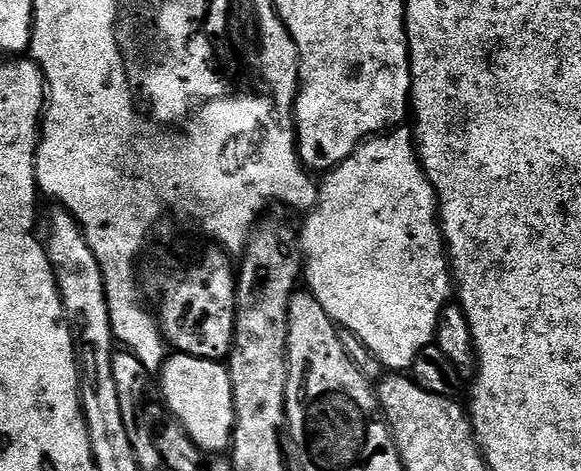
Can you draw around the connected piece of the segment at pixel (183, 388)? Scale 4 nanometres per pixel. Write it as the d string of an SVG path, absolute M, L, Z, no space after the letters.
M174 352L166 356L164 365L159 370L161 376L161 393L169 404L168 412L179 419L179 423L191 435L191 439L206 453L221 455L230 448L233 440L233 388L229 378L229 370L222 362L208 361L192 357L186 353Z

